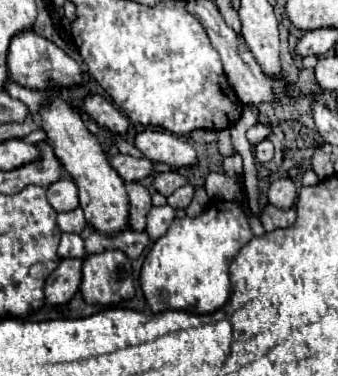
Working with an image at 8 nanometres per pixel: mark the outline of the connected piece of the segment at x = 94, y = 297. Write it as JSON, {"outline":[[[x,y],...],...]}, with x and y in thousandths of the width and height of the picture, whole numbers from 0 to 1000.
{"outline":[[[355,665],[266,676],[249,691],[237,777],[254,809],[331,814],[396,787],[391,713]]]}

